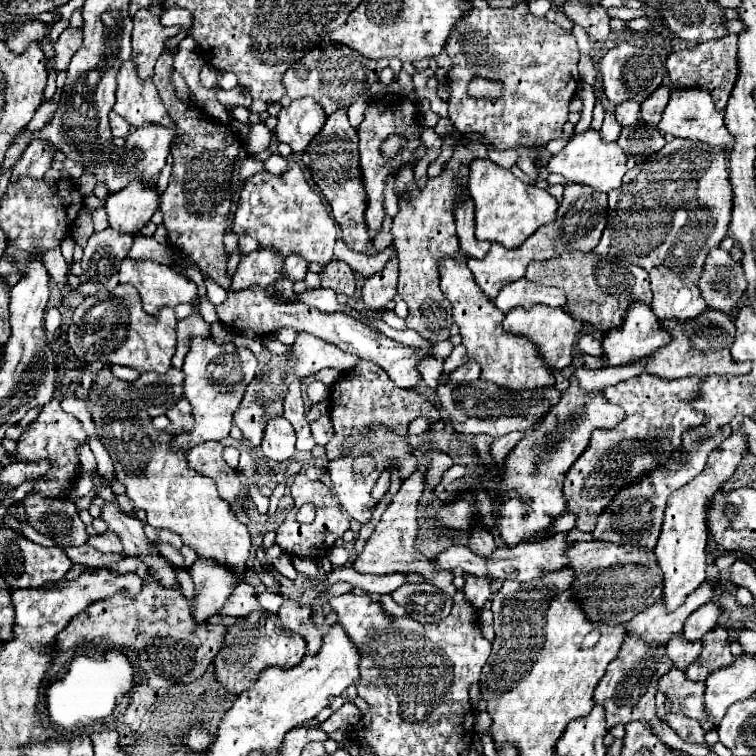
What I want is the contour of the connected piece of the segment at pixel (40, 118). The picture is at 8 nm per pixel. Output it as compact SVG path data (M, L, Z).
M60 90L54 94L54 98L52 98L52 100L46 100L44 104L40 104L40 108L36 110L36 114L34 114L32 122L28 124L26 132L36 132L36 130L40 130L40 128L46 124L48 116L58 108L58 100L60 100Z

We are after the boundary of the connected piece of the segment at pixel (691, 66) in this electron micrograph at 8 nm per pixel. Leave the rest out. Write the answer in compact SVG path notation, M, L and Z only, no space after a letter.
M728 34L722 40L710 40L710 42L690 48L690 50L672 52L668 56L666 68L668 68L668 76L674 86L678 86L678 88L704 86L712 94L716 106L724 108L728 104L730 92L732 92L732 88L736 84L736 76L738 76L738 36Z

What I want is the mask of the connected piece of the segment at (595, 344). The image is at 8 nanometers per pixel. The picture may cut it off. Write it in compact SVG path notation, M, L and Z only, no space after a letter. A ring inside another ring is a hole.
M585 333L578 338L577 345L581 350L590 354L591 356L600 358L603 355L603 349L600 341L588 333Z

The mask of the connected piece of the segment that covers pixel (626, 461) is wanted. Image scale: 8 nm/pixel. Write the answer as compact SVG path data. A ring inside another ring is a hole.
M640 374L604 390L606 400L624 408L626 418L618 428L594 432L586 452L572 464L564 480L564 496L568 510L578 516L576 528L592 532L598 516L608 508L618 488L636 484L652 470L664 466L674 452L682 450L682 432L706 424L706 416L692 408L694 396L700 396L702 378L664 380L654 374ZM606 488L612 488L612 496Z

